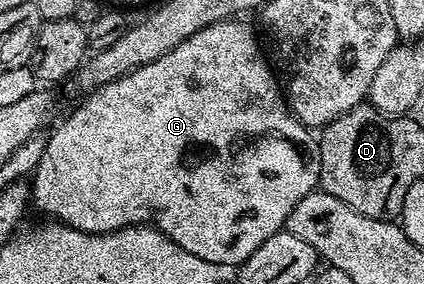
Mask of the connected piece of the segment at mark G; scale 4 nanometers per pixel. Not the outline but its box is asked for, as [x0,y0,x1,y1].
[31,20,321,268]

